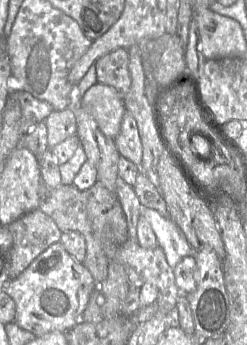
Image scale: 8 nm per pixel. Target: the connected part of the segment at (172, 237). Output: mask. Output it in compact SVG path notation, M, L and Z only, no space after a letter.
M142 205L140 215L144 216L150 223L158 246L164 251L166 261L171 268L174 268L183 257L194 255L195 251L170 218L165 218L158 211Z

